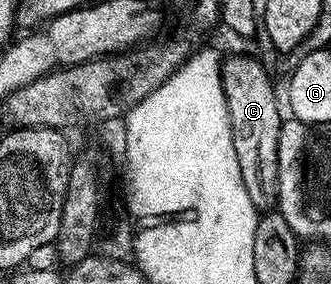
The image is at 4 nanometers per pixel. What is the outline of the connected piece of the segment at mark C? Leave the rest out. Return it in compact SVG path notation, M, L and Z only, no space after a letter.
M231 55L222 60L223 92L229 109L229 125L233 137L233 149L237 149L237 165L241 165L241 181L245 181L245 193L260 213L276 210L279 201L277 189L277 141L283 128L284 116L279 116L279 99L271 84L271 75L251 55Z

